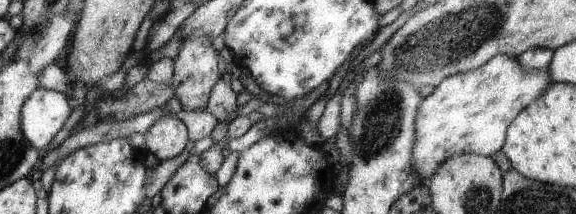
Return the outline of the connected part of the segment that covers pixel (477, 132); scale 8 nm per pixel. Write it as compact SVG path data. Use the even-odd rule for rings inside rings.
M501 54L496 55L483 67L444 79L420 105L416 119L416 144L412 161L414 169L423 178L423 183L430 179L445 160L455 154L474 153L480 156L493 156L502 150L506 144L510 125L529 104L547 92L551 84L553 80L548 69L528 69L518 58Z

